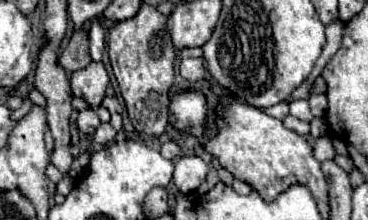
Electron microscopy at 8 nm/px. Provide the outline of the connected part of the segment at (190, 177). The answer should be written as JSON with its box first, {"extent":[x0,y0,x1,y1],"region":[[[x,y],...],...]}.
{"extent":[174,156,208,194],"region":[[[182,156],[176,160],[174,184],[182,194],[194,192],[206,178],[208,164],[200,156]]]}

